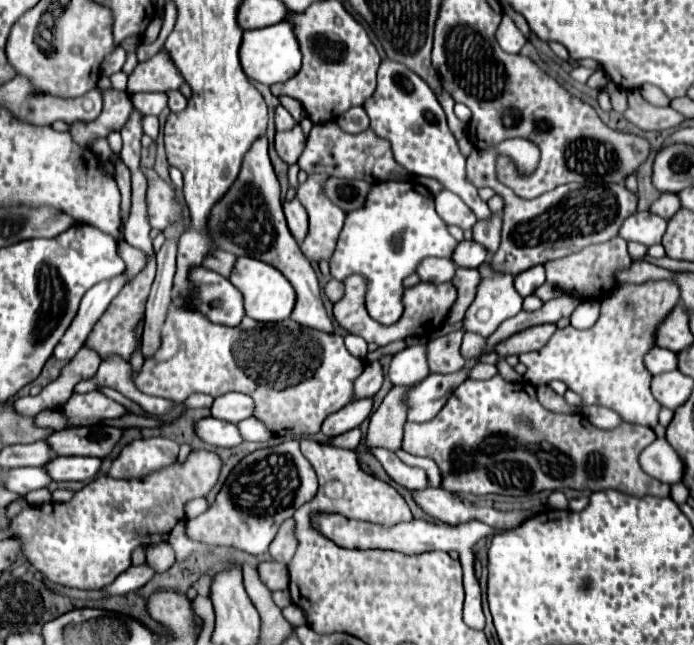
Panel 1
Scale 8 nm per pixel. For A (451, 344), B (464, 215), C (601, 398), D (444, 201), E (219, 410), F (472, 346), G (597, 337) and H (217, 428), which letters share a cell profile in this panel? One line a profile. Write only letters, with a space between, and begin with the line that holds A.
A
B D
C G
E
F
H

